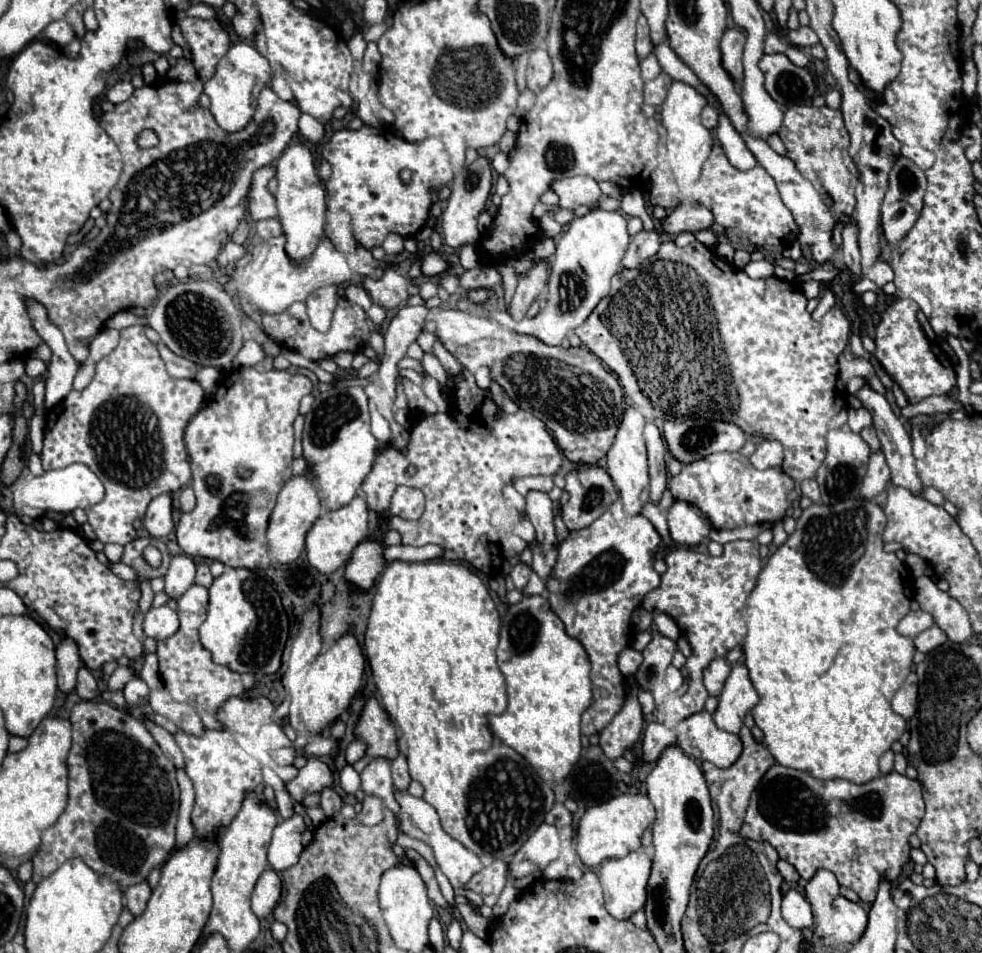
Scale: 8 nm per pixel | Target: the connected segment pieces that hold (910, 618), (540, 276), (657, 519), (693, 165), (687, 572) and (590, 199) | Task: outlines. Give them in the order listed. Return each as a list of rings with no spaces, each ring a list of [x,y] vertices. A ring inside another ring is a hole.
[[[916,610],[916,612],[906,614],[906,616],[900,620],[900,624],[898,624],[898,632],[900,632],[902,636],[910,636],[910,638],[914,638],[916,634],[920,634],[920,632],[926,630],[926,628],[930,628],[932,624],[934,624],[934,618],[932,618],[928,612],[924,612],[924,610]]]
[[[538,260],[526,276],[520,276],[516,292],[514,292],[514,296],[510,300],[510,306],[508,306],[508,314],[516,322],[522,320],[528,314],[532,302],[542,294],[544,286],[546,286],[546,280],[548,280],[548,268],[546,268],[544,260]]]
[[[648,502],[648,504],[644,506],[644,510],[642,510],[642,516],[646,516],[646,518],[652,522],[654,528],[656,528],[657,532],[662,536],[663,541],[670,539],[666,514],[664,514],[656,504]]]
[[[672,82],[670,92],[662,104],[662,124],[668,130],[666,158],[674,172],[676,184],[682,188],[694,184],[700,178],[702,164],[706,162],[706,158],[710,156],[710,150],[712,150],[712,134],[700,122],[700,112],[704,106],[706,106],[706,98],[684,82]]]
[[[734,540],[724,544],[724,554],[714,558],[710,554],[702,554],[694,548],[678,546],[676,550],[668,550],[670,544],[664,544],[664,562],[668,570],[662,574],[658,590],[650,592],[642,602],[642,608],[650,612],[666,612],[680,626],[682,636],[692,646],[692,656],[686,662],[690,672],[688,690],[672,700],[670,716],[674,722],[680,722],[696,712],[704,710],[704,702],[708,692],[702,684],[702,670],[714,660],[724,658],[734,646],[742,644],[746,636],[746,622],[742,622],[742,610],[746,608],[746,598],[754,588],[754,582],[762,570],[762,558],[758,552],[756,540]]]
[[[590,176],[564,178],[552,184],[552,190],[560,196],[562,208],[578,208],[582,204],[594,204],[602,196],[600,186]]]

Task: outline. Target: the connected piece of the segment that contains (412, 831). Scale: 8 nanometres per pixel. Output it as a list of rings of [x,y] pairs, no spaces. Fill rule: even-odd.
[[[394,790],[394,796],[396,796],[398,804],[400,804],[400,814],[398,814],[398,828],[400,828],[400,832],[404,832],[406,836],[424,840],[434,850],[436,862],[438,862],[440,870],[444,872],[444,876],[450,880],[450,884],[454,888],[464,886],[472,878],[472,874],[476,874],[482,868],[478,856],[474,852],[470,852],[466,846],[462,846],[458,840],[454,840],[452,836],[448,836],[444,832],[444,828],[440,826],[440,820],[438,820],[438,814],[436,814],[434,806],[430,806],[422,798],[414,798],[412,794],[408,794],[408,790]]]

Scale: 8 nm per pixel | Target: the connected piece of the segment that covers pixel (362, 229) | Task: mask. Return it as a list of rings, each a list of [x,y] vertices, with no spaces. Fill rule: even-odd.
[[[374,126],[334,132],[324,144],[322,156],[332,164],[332,176],[326,182],[328,212],[348,212],[354,238],[366,250],[382,246],[384,238],[392,232],[402,238],[416,236],[428,222],[432,204],[430,190],[438,190],[454,178],[446,148],[438,138],[412,144],[394,132]],[[404,168],[412,170],[410,184],[402,184],[400,180],[400,170]]]

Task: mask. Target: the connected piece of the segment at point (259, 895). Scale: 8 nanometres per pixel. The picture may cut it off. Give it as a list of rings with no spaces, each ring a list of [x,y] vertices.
[[[266,870],[258,882],[256,888],[252,892],[252,910],[258,918],[266,918],[268,914],[272,914],[274,906],[278,904],[282,894],[282,880],[278,876],[278,872],[274,870]]]

